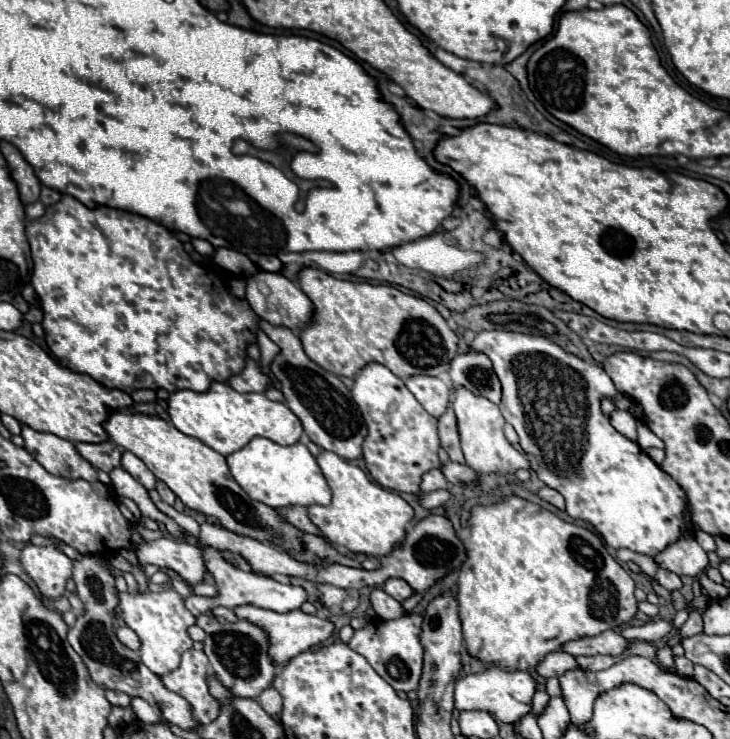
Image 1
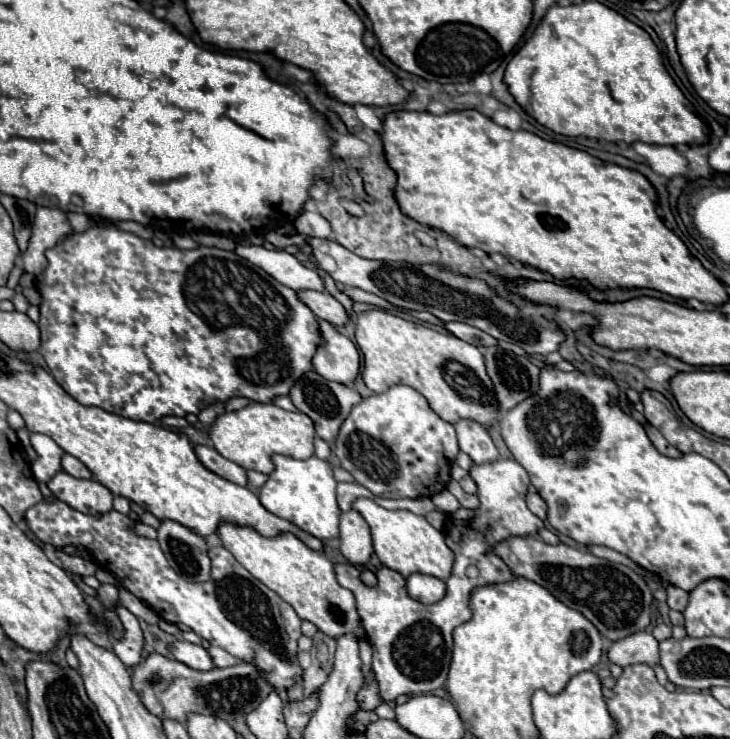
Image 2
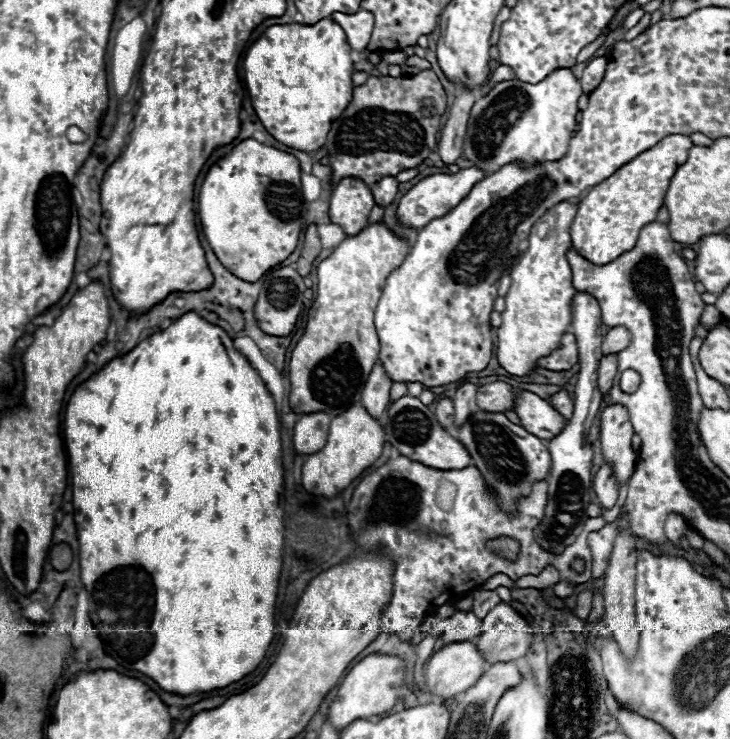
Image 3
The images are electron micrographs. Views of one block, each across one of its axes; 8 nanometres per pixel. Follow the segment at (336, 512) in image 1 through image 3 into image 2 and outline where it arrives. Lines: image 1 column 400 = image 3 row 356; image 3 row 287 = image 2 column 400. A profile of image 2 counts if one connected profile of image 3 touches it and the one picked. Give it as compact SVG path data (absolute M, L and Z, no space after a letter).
M358 498L352 508L358 510L368 522L372 530L374 552L384 566L400 572L402 576L416 572L436 576L440 580L446 580L446 576L450 576L450 568L454 566L454 552L450 552L450 548L446 546L444 534L436 530L424 516L416 516L408 510L386 510L368 498Z

